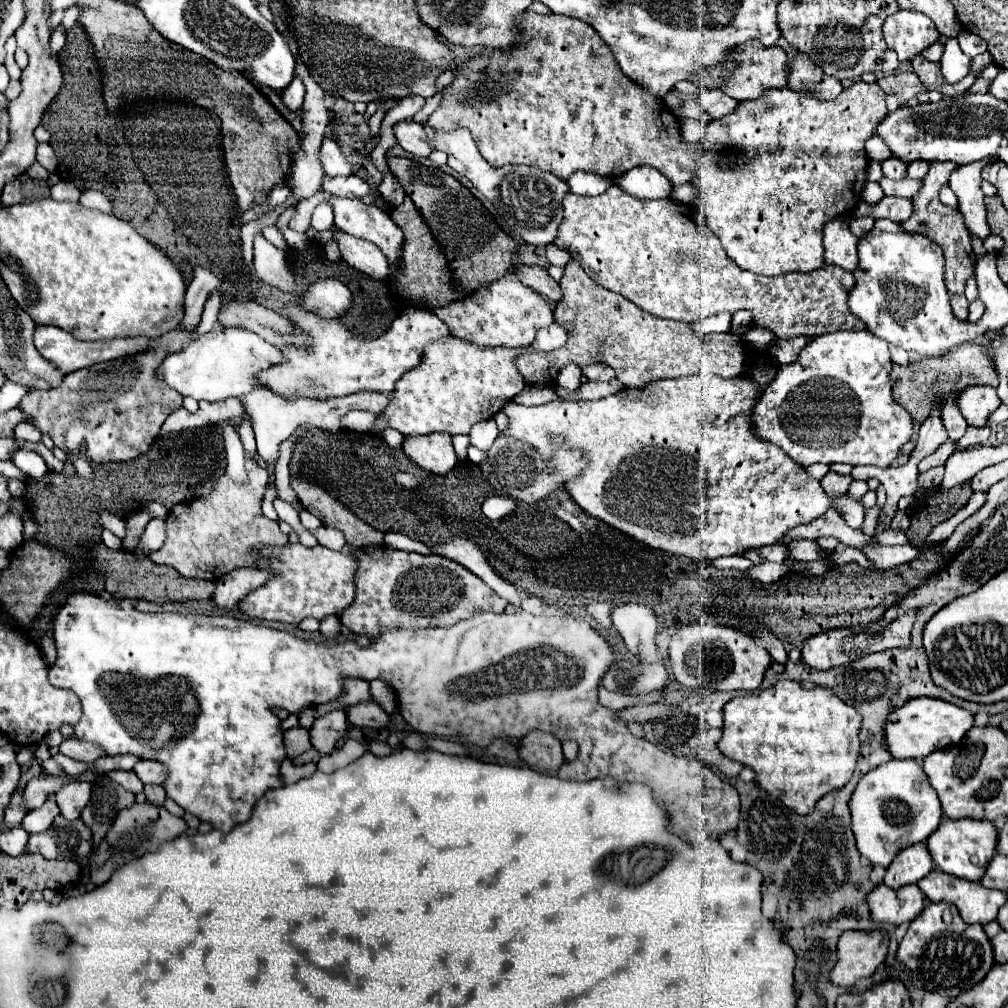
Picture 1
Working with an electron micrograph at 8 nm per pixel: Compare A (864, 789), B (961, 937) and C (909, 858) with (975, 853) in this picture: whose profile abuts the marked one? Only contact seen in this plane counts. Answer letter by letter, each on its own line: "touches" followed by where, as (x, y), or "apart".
A: touches (935, 830)
B: apart
C: touches (930, 855)

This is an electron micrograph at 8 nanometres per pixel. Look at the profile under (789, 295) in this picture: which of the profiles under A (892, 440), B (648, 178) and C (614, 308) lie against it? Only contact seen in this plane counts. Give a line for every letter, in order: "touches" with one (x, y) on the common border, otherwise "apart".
A: touches (839, 330)
B: touches (636, 197)
C: touches (626, 297)

